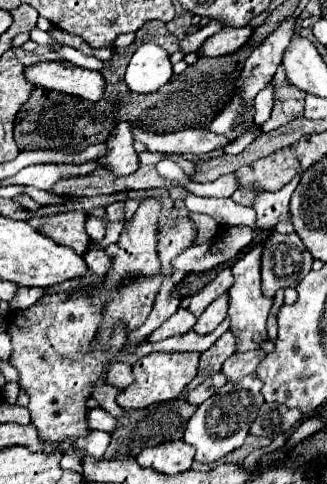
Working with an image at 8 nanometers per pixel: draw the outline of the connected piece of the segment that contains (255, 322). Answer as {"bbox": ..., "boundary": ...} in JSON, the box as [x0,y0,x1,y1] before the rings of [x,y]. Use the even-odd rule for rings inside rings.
{"bbox":[229,245,273,353],"boundary":[[[255,245],[231,267],[235,283],[229,289],[229,295],[231,295],[231,301],[229,301],[229,331],[235,337],[235,345],[237,345],[235,353],[245,353],[245,351],[259,349],[259,343],[253,341],[255,335],[261,335],[263,339],[267,337],[265,321],[267,321],[273,299],[265,299],[261,295],[261,275],[259,275],[261,261],[259,261],[259,257],[261,257],[261,245]]]}

